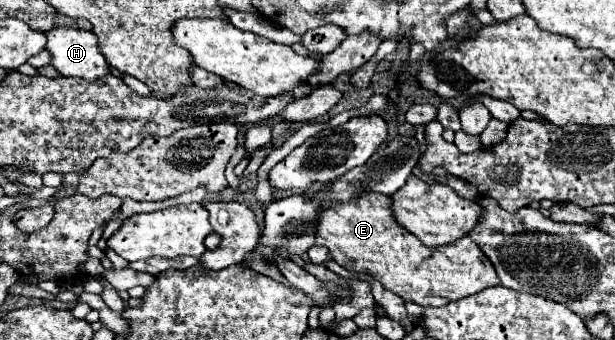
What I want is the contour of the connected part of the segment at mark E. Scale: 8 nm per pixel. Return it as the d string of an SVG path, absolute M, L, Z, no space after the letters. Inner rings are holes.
M366 192L346 204L326 208L320 214L316 244L326 246L334 260L346 270L368 274L386 290L420 306L446 306L446 302L478 294L490 286L500 286L492 262L472 238L428 248L396 222L390 206L390 196Z

